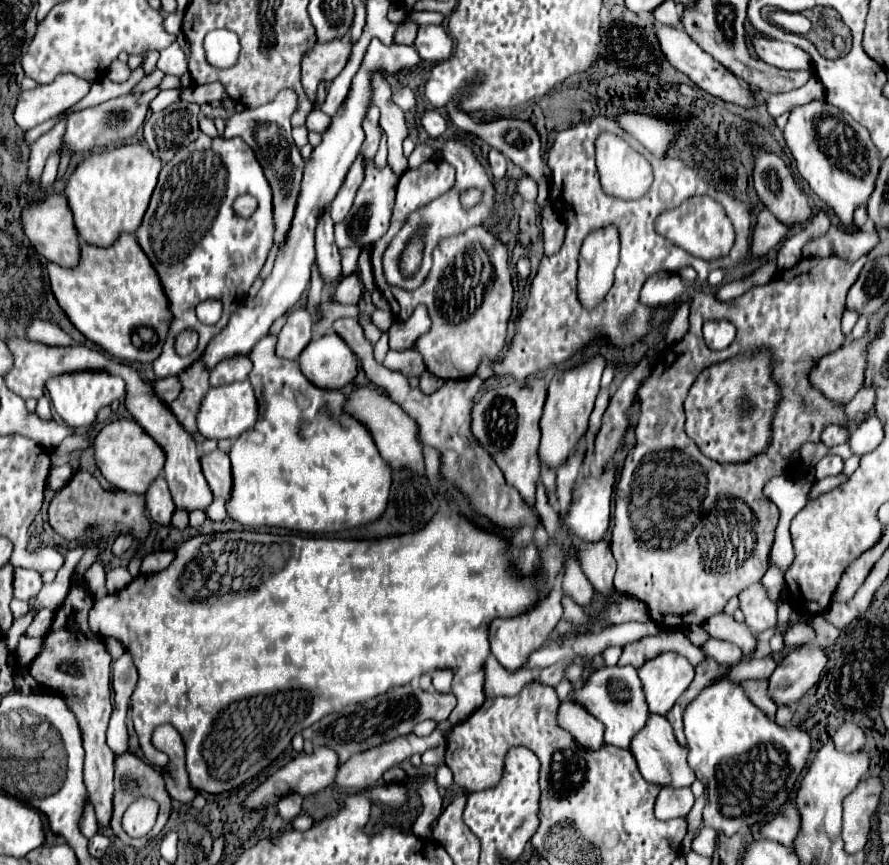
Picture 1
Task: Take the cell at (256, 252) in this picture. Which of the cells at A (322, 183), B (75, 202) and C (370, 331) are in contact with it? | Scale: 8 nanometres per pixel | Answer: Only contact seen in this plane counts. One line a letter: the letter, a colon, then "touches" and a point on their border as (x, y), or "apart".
A: touches (210, 340)
B: touches (150, 199)
C: apart

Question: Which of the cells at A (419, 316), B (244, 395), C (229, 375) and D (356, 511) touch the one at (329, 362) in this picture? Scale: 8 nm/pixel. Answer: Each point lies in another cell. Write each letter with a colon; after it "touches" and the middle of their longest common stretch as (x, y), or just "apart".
A: apart
B: apart
C: apart
D: touches (310, 381)

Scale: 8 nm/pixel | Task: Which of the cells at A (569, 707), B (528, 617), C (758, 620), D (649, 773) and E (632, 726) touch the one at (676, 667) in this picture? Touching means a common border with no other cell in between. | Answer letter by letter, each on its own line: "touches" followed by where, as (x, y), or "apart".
A: apart
B: apart
C: apart
D: touches (657, 714)
E: touches (643, 691)

